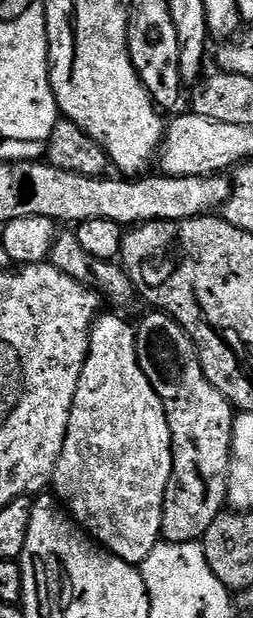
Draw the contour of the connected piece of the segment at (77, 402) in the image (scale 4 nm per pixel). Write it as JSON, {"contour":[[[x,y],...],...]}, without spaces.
{"contour":[[[102,313],[94,321],[89,334],[87,360],[79,376],[79,388],[73,397],[63,452],[59,456],[51,486],[82,530],[92,535],[110,554],[118,554],[124,562],[140,564],[163,538],[161,525],[165,493],[173,475],[173,437],[163,400],[155,392],[137,359],[134,327],[129,327],[120,318],[120,313],[109,313]]]}

